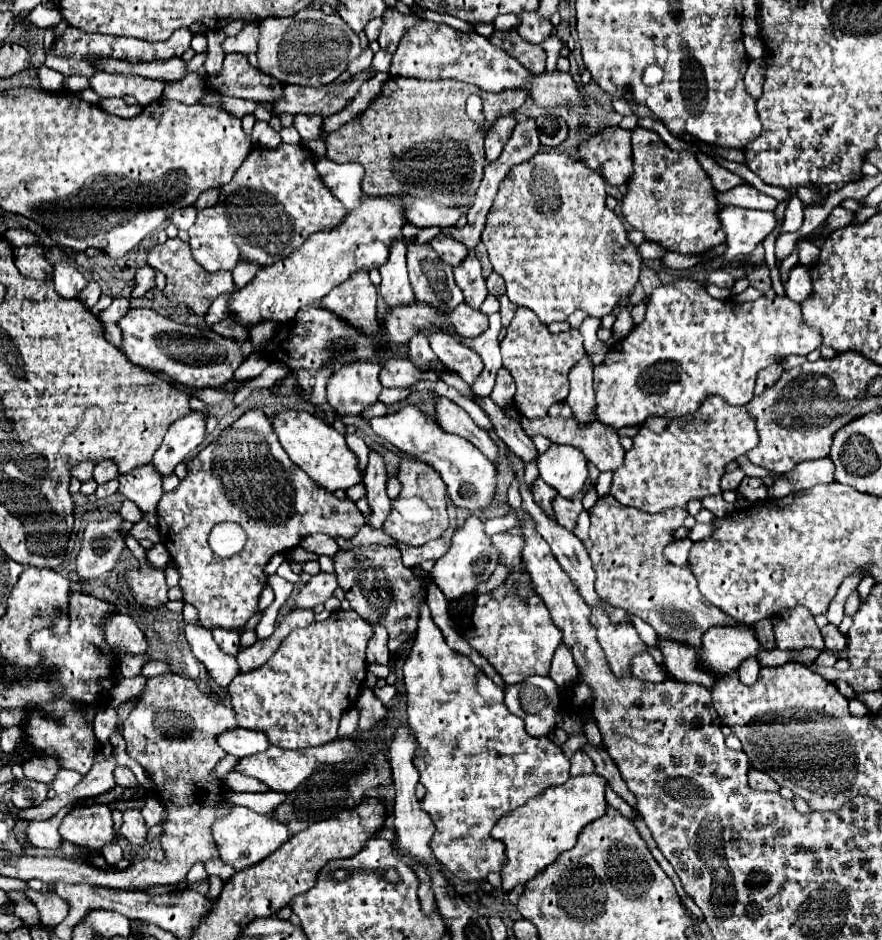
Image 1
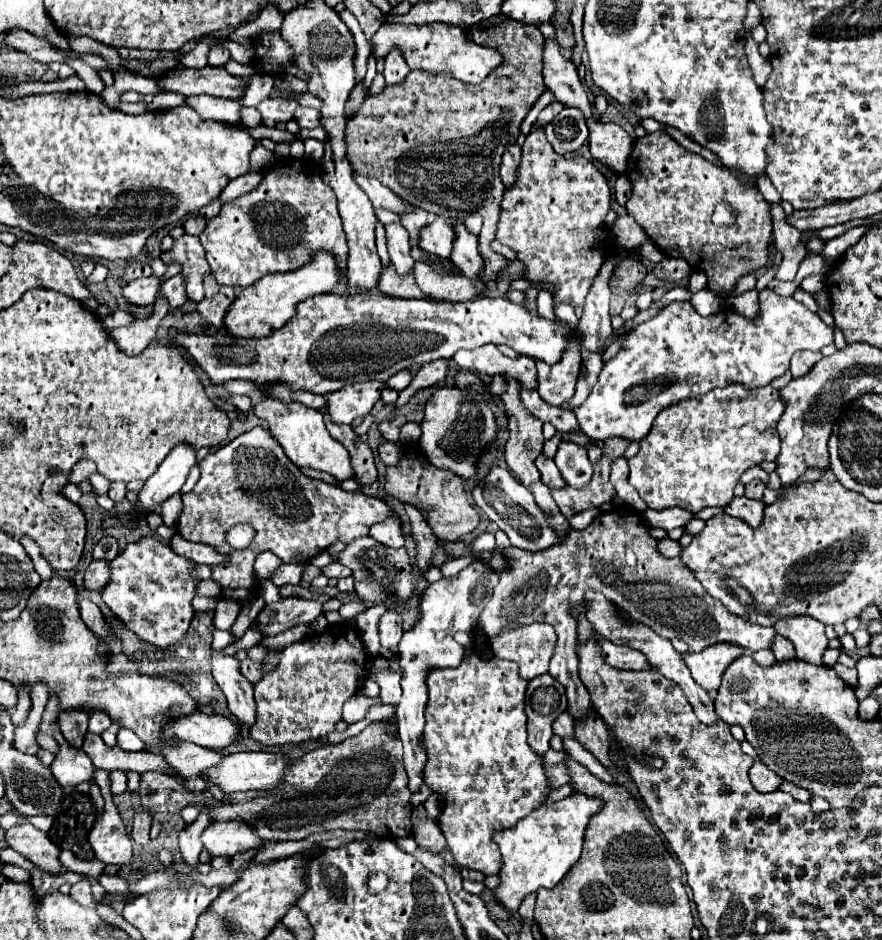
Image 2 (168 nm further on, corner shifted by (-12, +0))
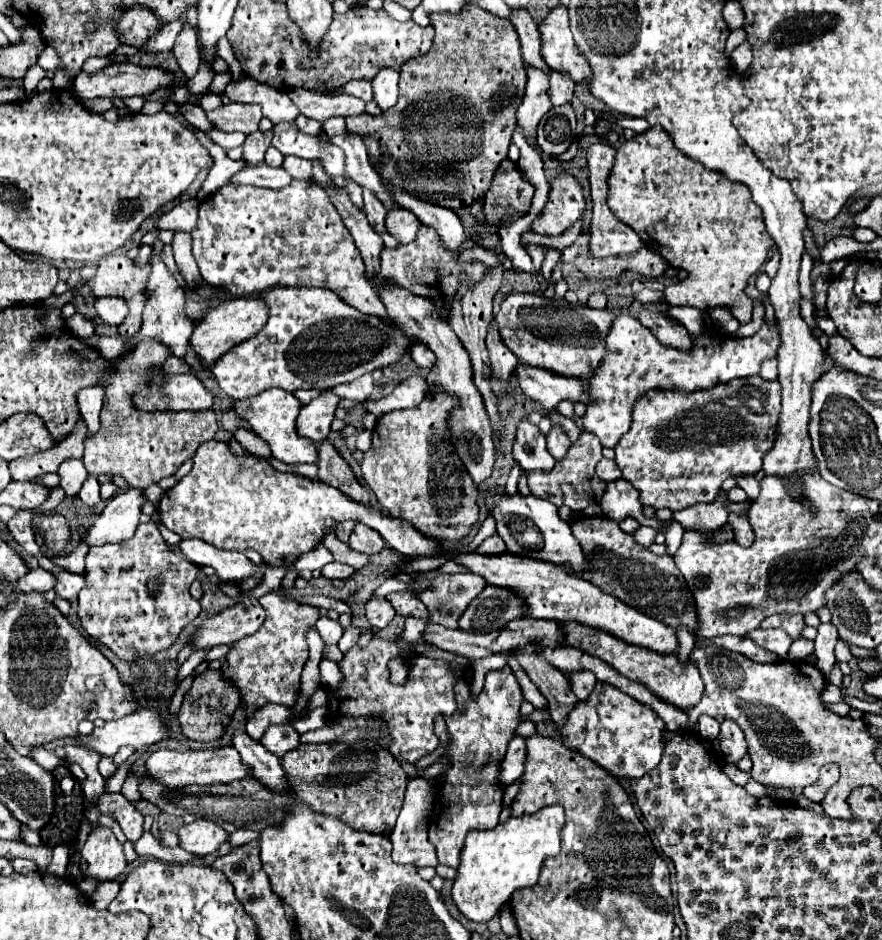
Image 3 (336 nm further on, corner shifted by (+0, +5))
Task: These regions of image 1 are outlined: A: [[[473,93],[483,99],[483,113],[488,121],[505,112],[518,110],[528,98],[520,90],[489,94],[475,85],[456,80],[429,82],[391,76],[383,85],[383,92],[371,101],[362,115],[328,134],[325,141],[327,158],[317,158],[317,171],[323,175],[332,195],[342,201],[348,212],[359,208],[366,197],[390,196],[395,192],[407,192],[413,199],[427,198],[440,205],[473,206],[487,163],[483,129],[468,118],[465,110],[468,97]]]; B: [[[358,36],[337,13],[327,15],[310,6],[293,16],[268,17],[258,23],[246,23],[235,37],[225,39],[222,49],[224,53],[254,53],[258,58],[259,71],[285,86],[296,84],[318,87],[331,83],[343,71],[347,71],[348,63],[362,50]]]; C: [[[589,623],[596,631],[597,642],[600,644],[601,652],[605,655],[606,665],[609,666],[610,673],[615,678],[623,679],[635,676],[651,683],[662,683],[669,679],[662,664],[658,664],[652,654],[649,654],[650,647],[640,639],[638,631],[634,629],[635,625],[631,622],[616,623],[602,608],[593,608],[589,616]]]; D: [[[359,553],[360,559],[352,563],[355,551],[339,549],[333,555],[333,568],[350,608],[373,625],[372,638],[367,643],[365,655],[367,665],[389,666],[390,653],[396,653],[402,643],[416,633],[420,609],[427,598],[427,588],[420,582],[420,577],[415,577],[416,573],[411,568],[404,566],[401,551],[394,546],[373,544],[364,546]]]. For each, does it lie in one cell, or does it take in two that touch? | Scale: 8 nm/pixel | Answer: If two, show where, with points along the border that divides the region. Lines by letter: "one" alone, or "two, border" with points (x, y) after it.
A: two, border (327, 158), (340, 163), (358, 162), (363, 167), (361, 191), (365, 197)
B: two, border (258, 23), (258, 42), (255, 54)
C: two, border (648, 654), (639, 654), (630, 664), (630, 670), (633, 675)
D: two, border (373, 625), (379, 623), (384, 627), (388, 637), (386, 645), (391, 651)

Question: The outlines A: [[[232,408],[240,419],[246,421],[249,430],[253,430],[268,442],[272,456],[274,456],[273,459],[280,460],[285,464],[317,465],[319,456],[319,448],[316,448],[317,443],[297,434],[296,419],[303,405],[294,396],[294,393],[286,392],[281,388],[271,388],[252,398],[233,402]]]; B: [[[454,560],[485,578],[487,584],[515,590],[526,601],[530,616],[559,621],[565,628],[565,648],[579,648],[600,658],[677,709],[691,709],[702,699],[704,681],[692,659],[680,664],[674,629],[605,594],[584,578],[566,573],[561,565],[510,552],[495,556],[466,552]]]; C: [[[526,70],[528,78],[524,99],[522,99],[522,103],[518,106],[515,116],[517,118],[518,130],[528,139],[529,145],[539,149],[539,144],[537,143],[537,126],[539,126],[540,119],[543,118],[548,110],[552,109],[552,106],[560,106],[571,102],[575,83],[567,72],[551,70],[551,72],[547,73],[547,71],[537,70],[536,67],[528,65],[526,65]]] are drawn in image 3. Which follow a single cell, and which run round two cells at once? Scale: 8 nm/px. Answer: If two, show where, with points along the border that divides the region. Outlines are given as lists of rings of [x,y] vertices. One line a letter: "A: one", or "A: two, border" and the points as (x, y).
A: one
B: two, border (560, 622), (581, 622), (607, 630), (623, 641), (642, 645), (659, 653), (675, 652)
C: two, border (549, 73), (546, 93), (553, 105)

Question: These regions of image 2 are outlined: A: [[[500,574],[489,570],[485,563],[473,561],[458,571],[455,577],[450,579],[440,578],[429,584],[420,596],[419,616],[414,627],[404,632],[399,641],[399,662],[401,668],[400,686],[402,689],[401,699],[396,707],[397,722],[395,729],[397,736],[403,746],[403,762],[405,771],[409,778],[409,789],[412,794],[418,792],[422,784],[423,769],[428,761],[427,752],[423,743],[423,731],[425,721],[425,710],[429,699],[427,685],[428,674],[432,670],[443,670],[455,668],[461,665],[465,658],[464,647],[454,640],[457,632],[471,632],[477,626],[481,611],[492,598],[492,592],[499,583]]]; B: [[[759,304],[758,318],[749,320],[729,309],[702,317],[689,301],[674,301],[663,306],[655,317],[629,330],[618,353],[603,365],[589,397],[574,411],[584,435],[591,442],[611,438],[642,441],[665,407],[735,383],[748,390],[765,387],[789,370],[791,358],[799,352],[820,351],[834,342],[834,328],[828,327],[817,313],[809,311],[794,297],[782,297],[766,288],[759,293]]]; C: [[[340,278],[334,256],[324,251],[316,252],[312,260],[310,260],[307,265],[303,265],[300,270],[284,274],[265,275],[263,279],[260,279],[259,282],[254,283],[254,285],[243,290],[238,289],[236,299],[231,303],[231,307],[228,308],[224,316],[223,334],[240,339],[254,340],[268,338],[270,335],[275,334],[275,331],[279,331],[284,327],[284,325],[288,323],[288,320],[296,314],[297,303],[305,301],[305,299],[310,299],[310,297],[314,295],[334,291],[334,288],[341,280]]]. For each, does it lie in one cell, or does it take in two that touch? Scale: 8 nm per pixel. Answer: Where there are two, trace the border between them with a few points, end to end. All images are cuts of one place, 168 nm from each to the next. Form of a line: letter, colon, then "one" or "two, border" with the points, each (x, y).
A: one
B: one
C: one

